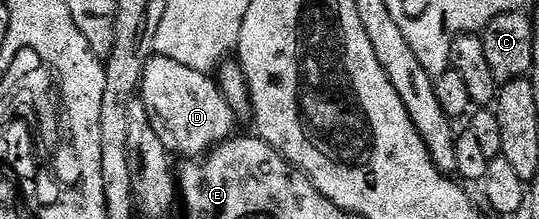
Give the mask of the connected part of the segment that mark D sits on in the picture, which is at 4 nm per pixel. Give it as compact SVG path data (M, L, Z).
M152 55L149 63L143 64L140 75L138 99L142 102L148 115L150 131L164 146L165 152L173 155L188 155L184 157L199 157L213 145L223 143L233 134L232 111L226 100L220 96L220 91L208 80L209 76L202 71L186 69L186 65L178 65L178 61L170 61L170 57Z

